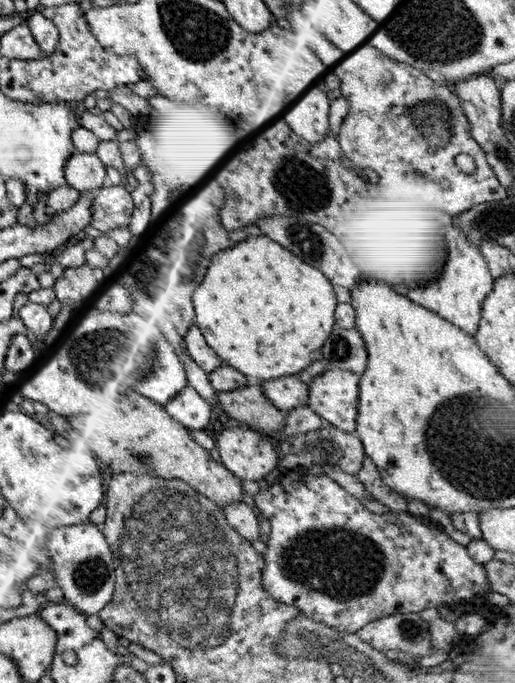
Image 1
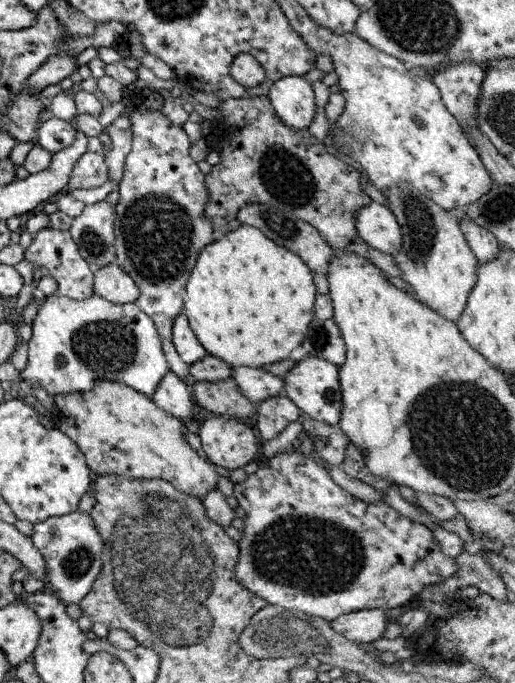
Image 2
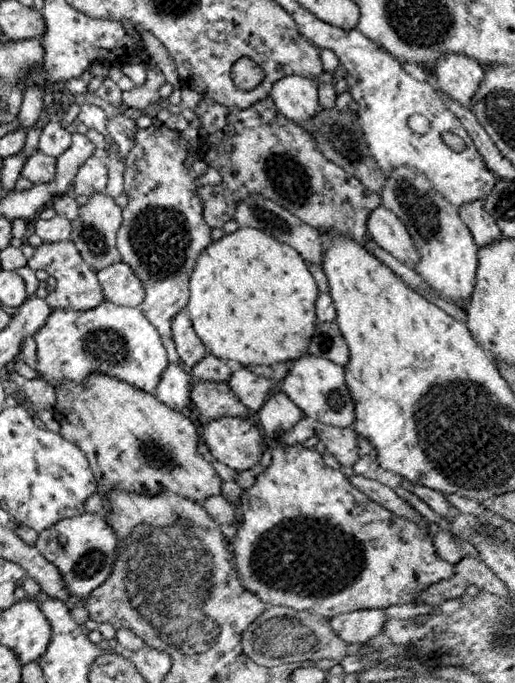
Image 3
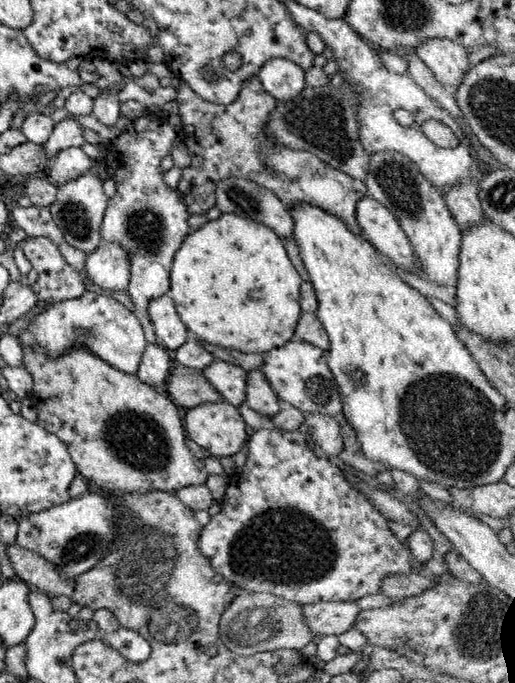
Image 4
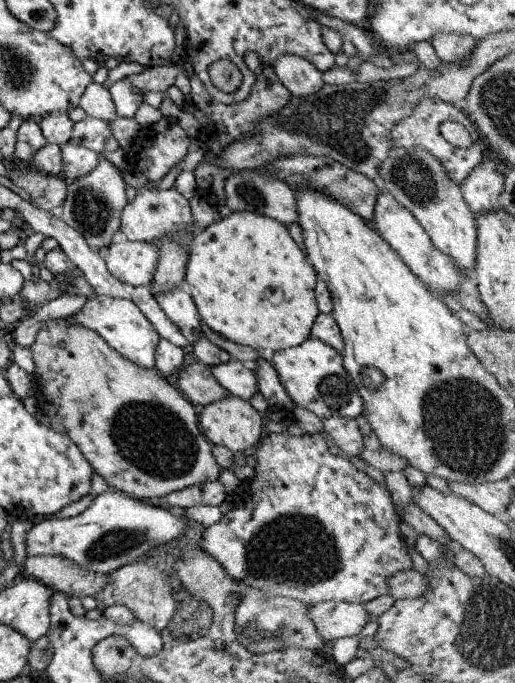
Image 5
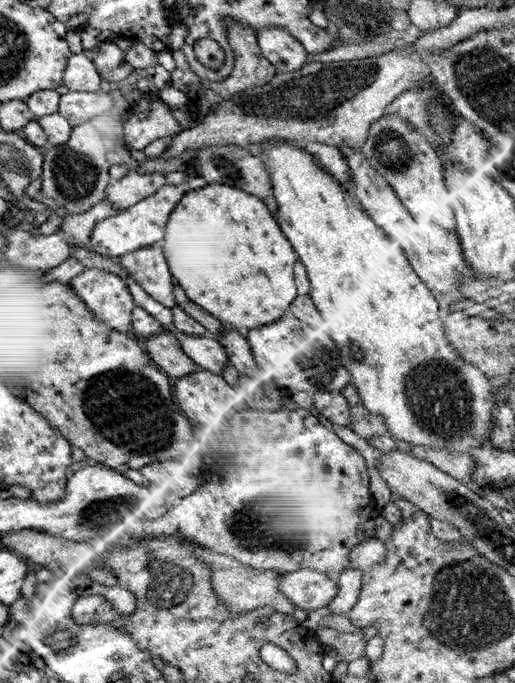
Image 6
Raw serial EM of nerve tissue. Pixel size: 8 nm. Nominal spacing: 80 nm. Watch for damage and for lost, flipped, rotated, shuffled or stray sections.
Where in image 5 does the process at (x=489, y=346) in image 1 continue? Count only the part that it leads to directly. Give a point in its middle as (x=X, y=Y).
(x=513, y=271)

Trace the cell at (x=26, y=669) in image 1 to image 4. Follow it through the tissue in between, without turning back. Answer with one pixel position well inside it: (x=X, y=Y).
(x=4, y=609)

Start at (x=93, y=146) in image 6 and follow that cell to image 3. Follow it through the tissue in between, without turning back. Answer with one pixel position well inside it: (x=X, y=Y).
(x=93, y=233)

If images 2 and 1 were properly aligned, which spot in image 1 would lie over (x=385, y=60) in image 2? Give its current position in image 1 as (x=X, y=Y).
(x=395, y=61)

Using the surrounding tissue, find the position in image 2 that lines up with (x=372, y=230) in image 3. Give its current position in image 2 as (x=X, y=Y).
(x=370, y=226)

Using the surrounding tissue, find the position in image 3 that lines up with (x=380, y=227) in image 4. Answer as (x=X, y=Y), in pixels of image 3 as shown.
(x=398, y=234)

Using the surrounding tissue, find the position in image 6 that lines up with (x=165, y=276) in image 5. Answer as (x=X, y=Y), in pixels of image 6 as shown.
(x=142, y=253)

